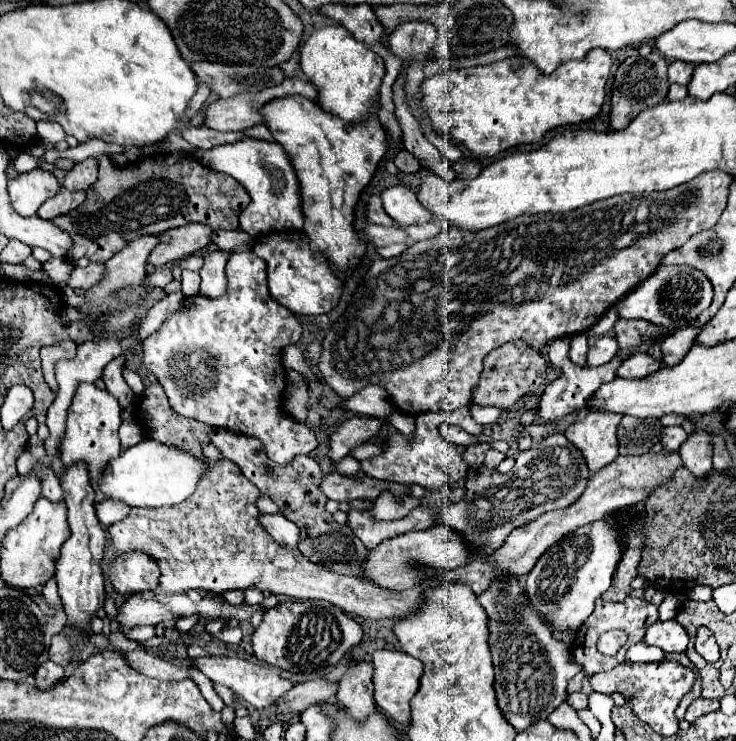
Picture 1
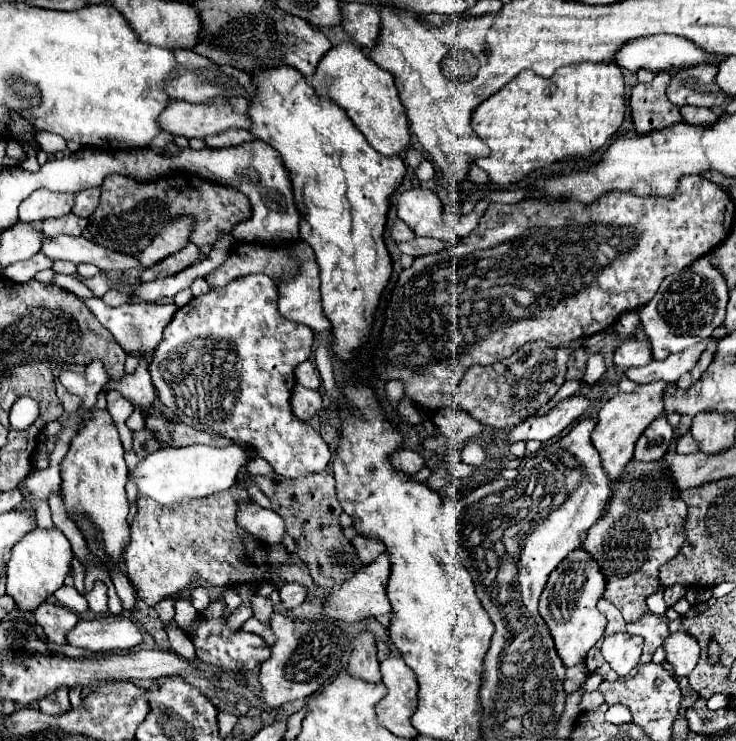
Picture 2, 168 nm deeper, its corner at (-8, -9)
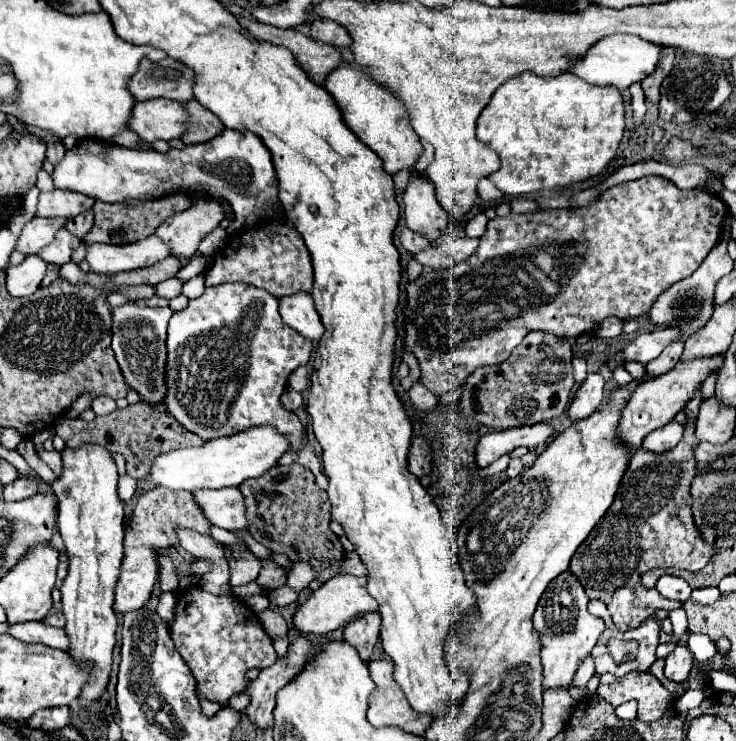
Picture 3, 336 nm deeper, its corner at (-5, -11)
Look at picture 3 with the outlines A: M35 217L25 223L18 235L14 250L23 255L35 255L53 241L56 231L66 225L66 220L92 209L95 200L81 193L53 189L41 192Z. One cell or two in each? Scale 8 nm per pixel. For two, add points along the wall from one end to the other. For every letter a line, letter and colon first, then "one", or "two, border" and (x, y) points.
A: two, border (35, 217), (62, 217), (66, 219)

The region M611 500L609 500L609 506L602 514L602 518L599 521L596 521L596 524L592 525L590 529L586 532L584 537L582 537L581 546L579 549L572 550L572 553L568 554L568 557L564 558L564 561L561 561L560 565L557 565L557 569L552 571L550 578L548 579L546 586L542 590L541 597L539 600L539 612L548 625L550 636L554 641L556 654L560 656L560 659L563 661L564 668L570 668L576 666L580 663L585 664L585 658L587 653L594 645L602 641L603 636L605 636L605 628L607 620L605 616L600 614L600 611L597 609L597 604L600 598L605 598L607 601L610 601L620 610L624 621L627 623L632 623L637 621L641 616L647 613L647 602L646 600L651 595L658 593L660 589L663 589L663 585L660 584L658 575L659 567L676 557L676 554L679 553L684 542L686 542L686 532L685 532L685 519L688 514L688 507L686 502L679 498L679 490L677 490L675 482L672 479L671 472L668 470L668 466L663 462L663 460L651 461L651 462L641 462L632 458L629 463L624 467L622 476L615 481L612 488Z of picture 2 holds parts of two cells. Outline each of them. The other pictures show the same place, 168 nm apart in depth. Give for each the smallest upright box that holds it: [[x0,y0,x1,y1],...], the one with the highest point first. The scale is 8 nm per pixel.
[[581,458,688,623],[539,546,607,668]]

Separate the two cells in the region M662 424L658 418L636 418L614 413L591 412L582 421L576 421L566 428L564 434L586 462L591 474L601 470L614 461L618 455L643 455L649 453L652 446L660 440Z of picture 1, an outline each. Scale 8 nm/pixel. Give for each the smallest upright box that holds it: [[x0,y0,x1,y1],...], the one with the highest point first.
[[563,411,621,474],[617,416,662,455]]

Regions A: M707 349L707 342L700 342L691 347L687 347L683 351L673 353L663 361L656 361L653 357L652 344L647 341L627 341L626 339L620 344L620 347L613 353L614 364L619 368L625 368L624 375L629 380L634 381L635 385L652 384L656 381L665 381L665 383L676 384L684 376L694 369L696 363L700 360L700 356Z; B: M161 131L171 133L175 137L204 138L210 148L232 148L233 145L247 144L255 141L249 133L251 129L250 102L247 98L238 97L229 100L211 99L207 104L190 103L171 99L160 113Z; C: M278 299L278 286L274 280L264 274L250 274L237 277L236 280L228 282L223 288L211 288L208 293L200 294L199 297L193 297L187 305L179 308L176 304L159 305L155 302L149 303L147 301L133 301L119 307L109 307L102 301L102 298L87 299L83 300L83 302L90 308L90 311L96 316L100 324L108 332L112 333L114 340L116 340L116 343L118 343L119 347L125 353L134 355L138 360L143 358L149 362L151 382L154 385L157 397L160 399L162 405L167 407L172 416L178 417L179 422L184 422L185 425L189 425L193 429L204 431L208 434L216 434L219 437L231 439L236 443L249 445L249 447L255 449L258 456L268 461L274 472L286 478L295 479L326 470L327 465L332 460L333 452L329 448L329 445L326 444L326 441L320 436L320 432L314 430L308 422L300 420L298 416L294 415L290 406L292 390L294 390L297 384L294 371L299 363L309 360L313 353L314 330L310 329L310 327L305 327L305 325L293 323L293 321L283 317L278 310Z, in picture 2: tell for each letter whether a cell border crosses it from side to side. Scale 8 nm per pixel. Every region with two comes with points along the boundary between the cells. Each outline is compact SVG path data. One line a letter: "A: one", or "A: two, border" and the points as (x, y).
A: two, border (653, 360), (648, 364), (625, 368)
B: two, border (248, 130), (228, 128), (225, 131), (218, 132), (215, 135), (207, 135), (204, 138)
C: two, border (179, 308), (163, 328), (162, 336), (152, 353), (150, 362)

